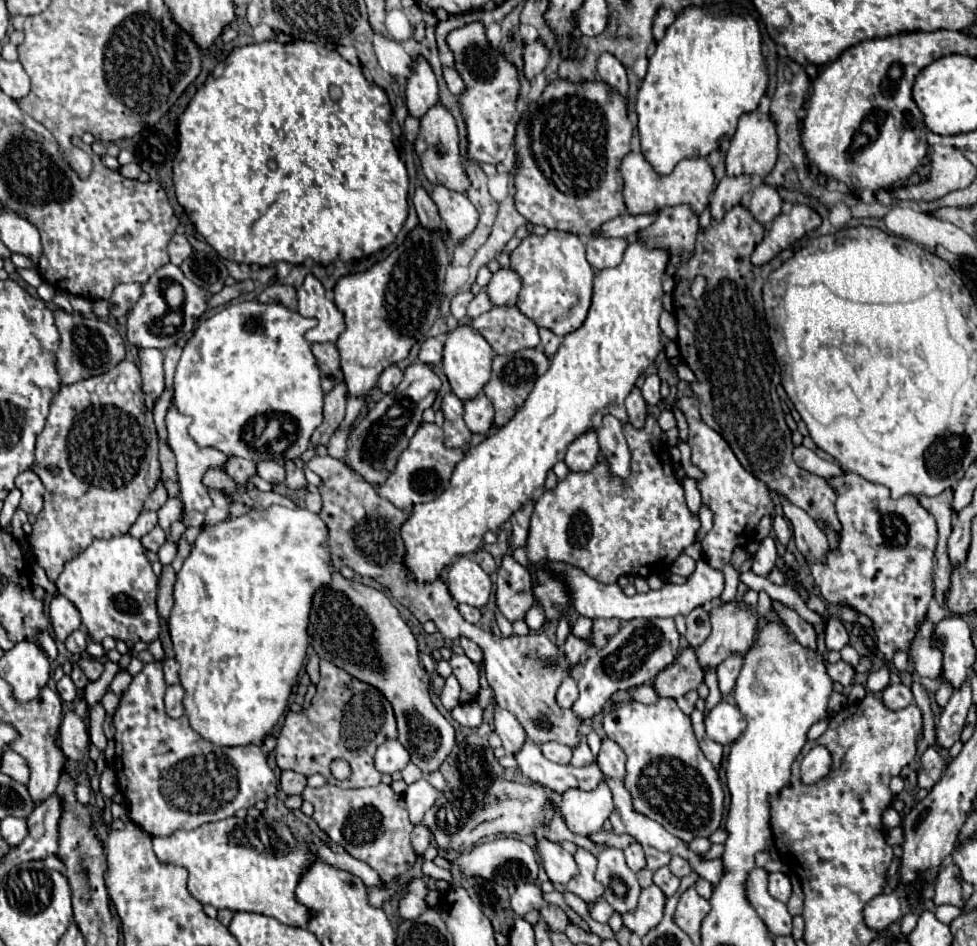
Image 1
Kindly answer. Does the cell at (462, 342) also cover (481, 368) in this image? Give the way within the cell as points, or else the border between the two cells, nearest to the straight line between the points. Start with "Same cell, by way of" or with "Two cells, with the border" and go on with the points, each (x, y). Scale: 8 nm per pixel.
Same cell, by way of (480, 372)

